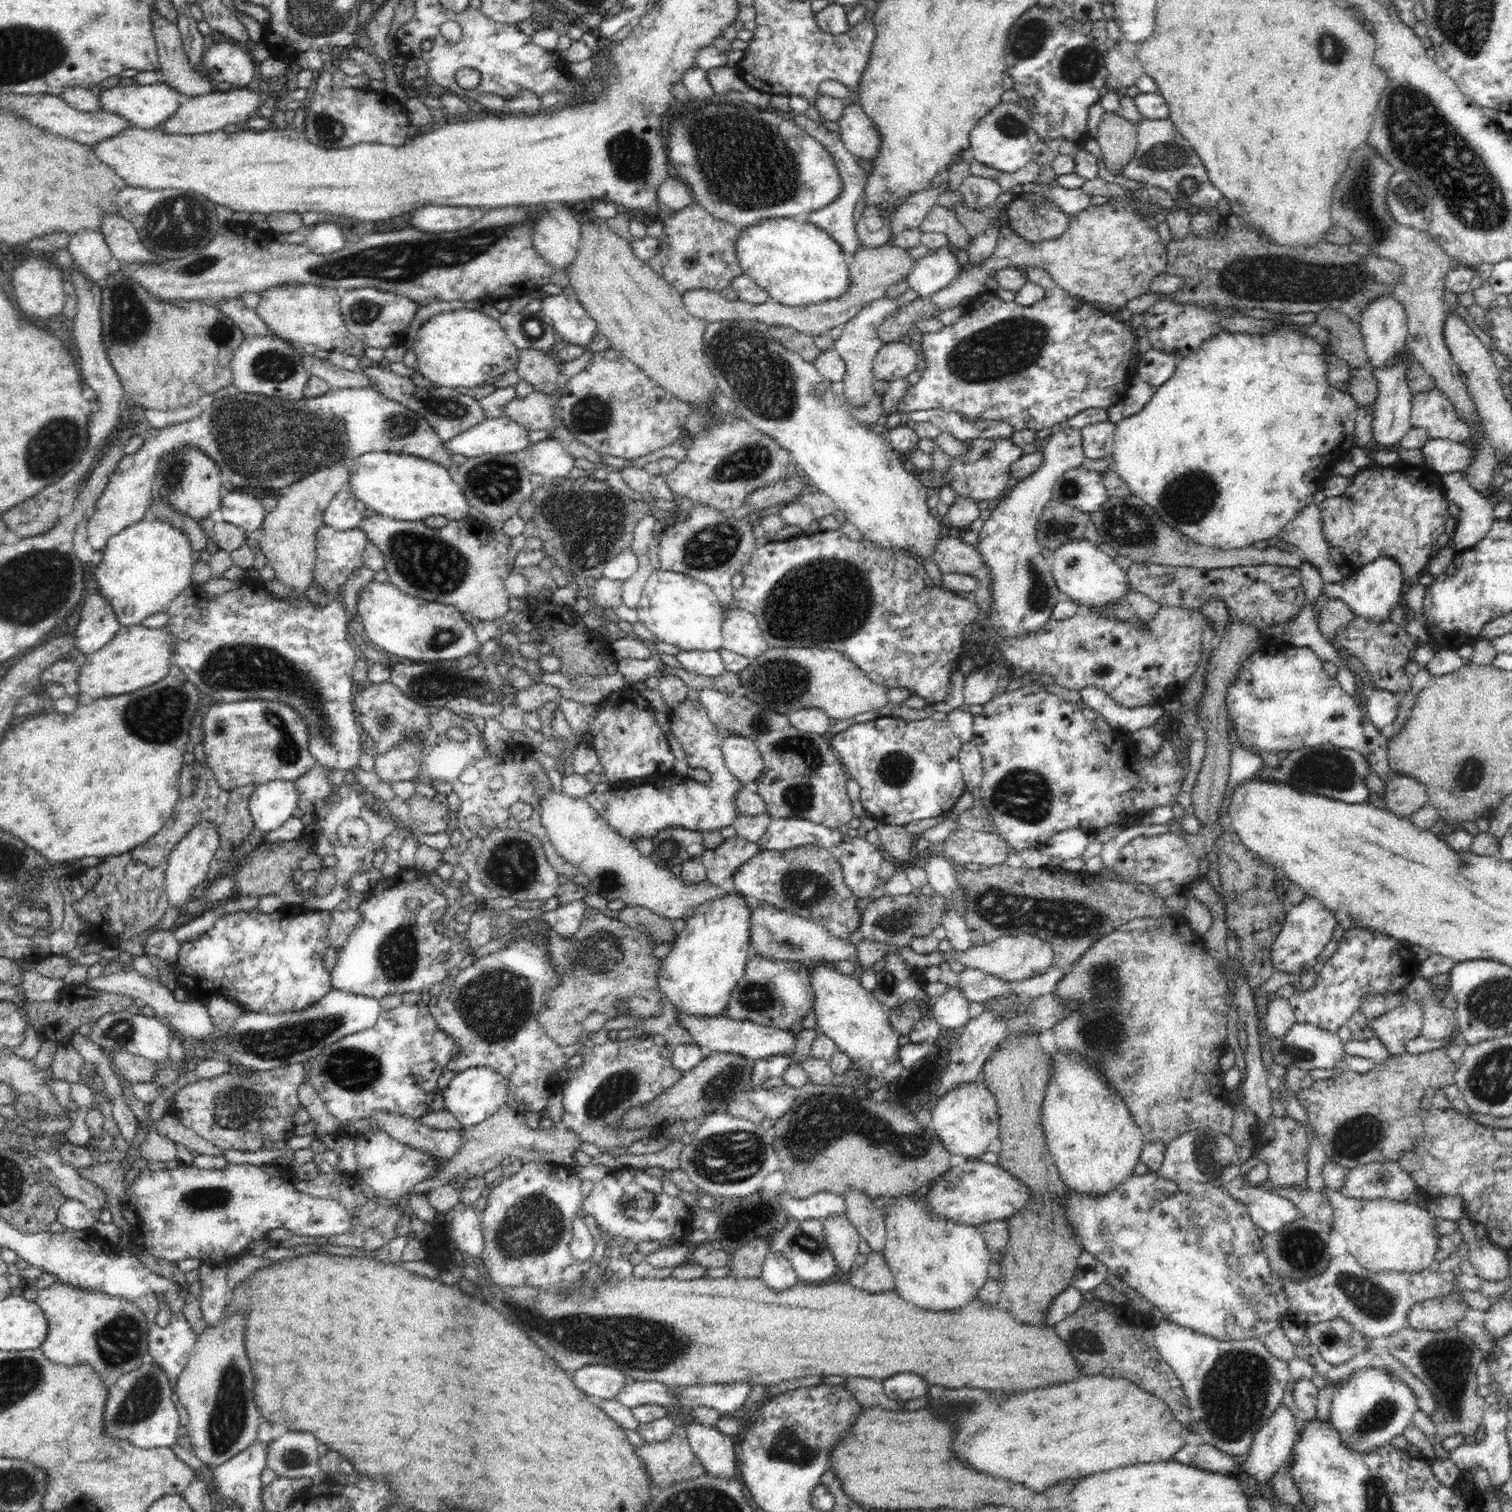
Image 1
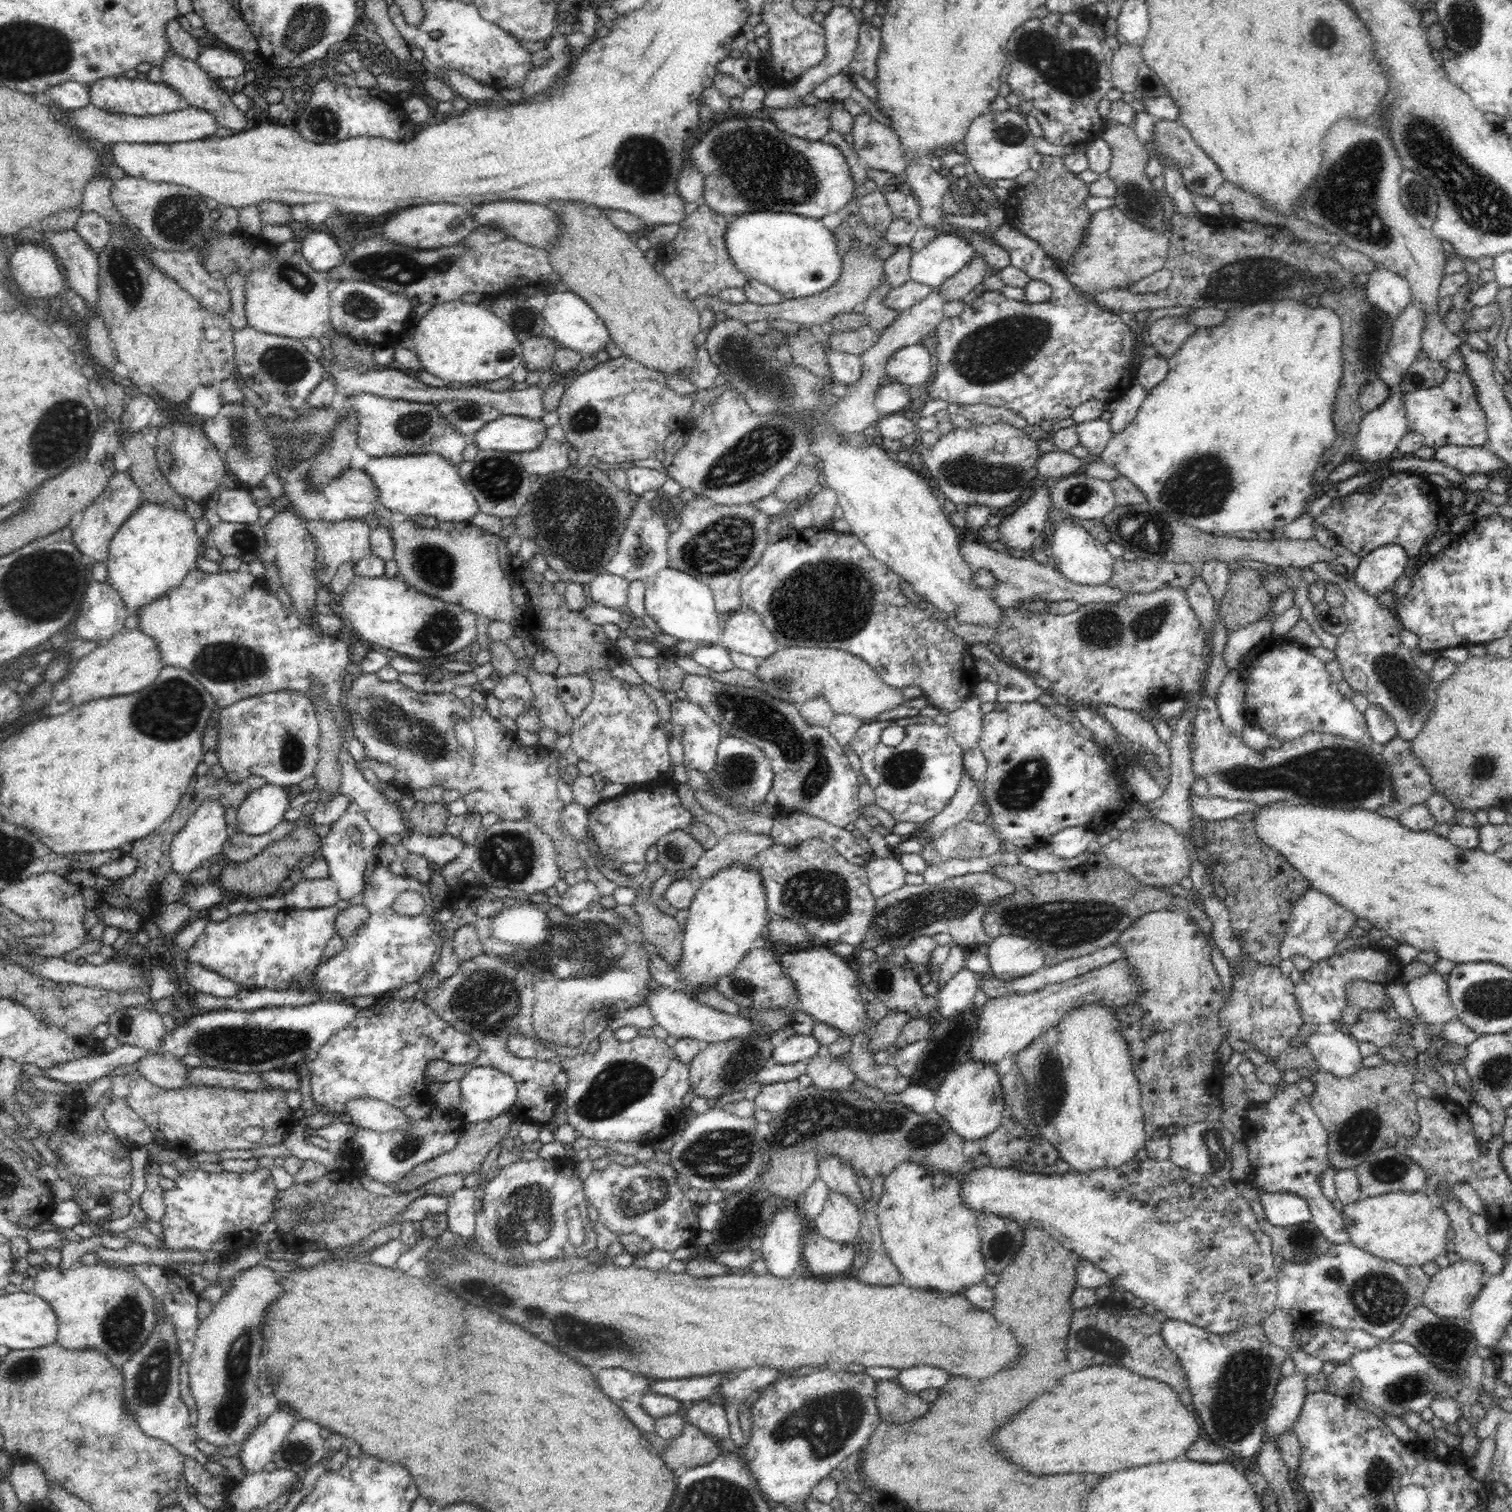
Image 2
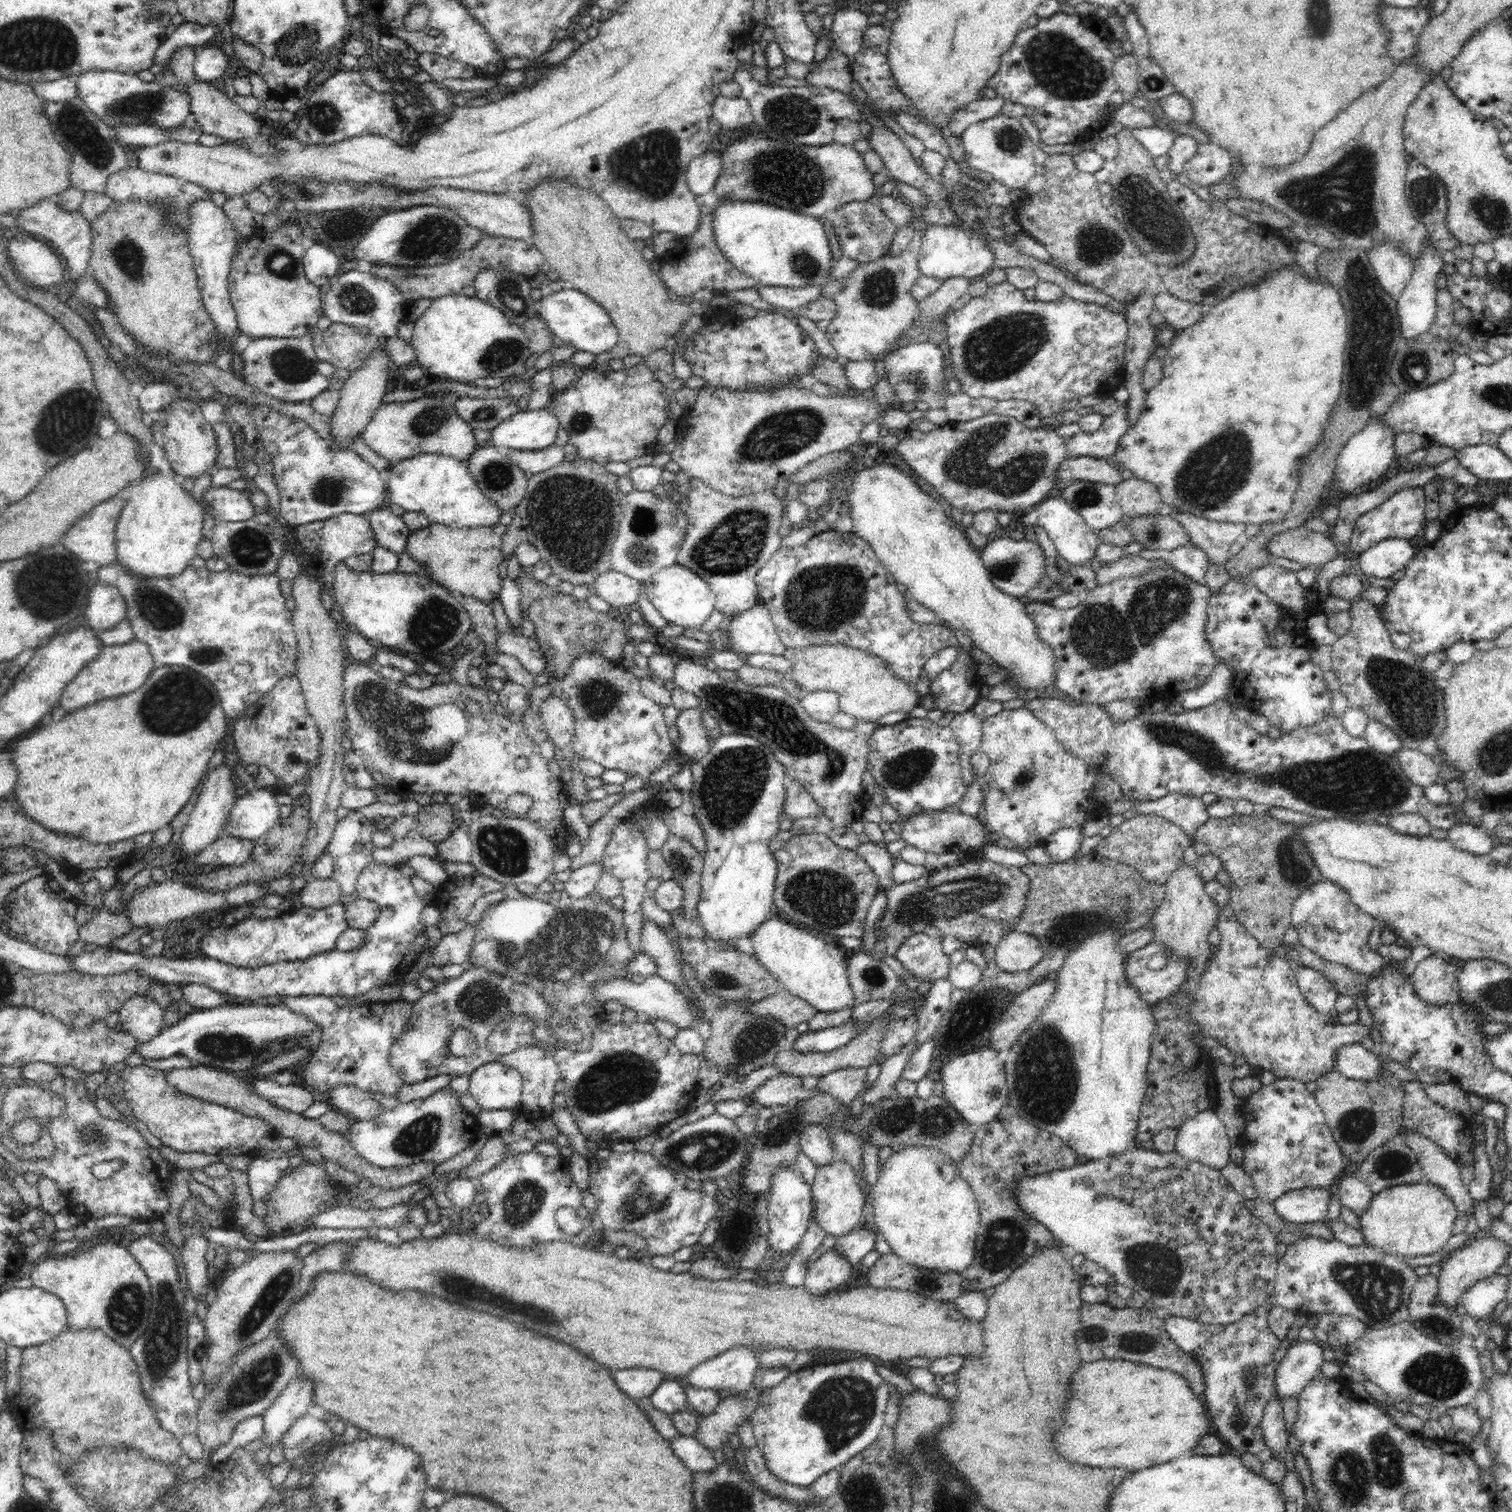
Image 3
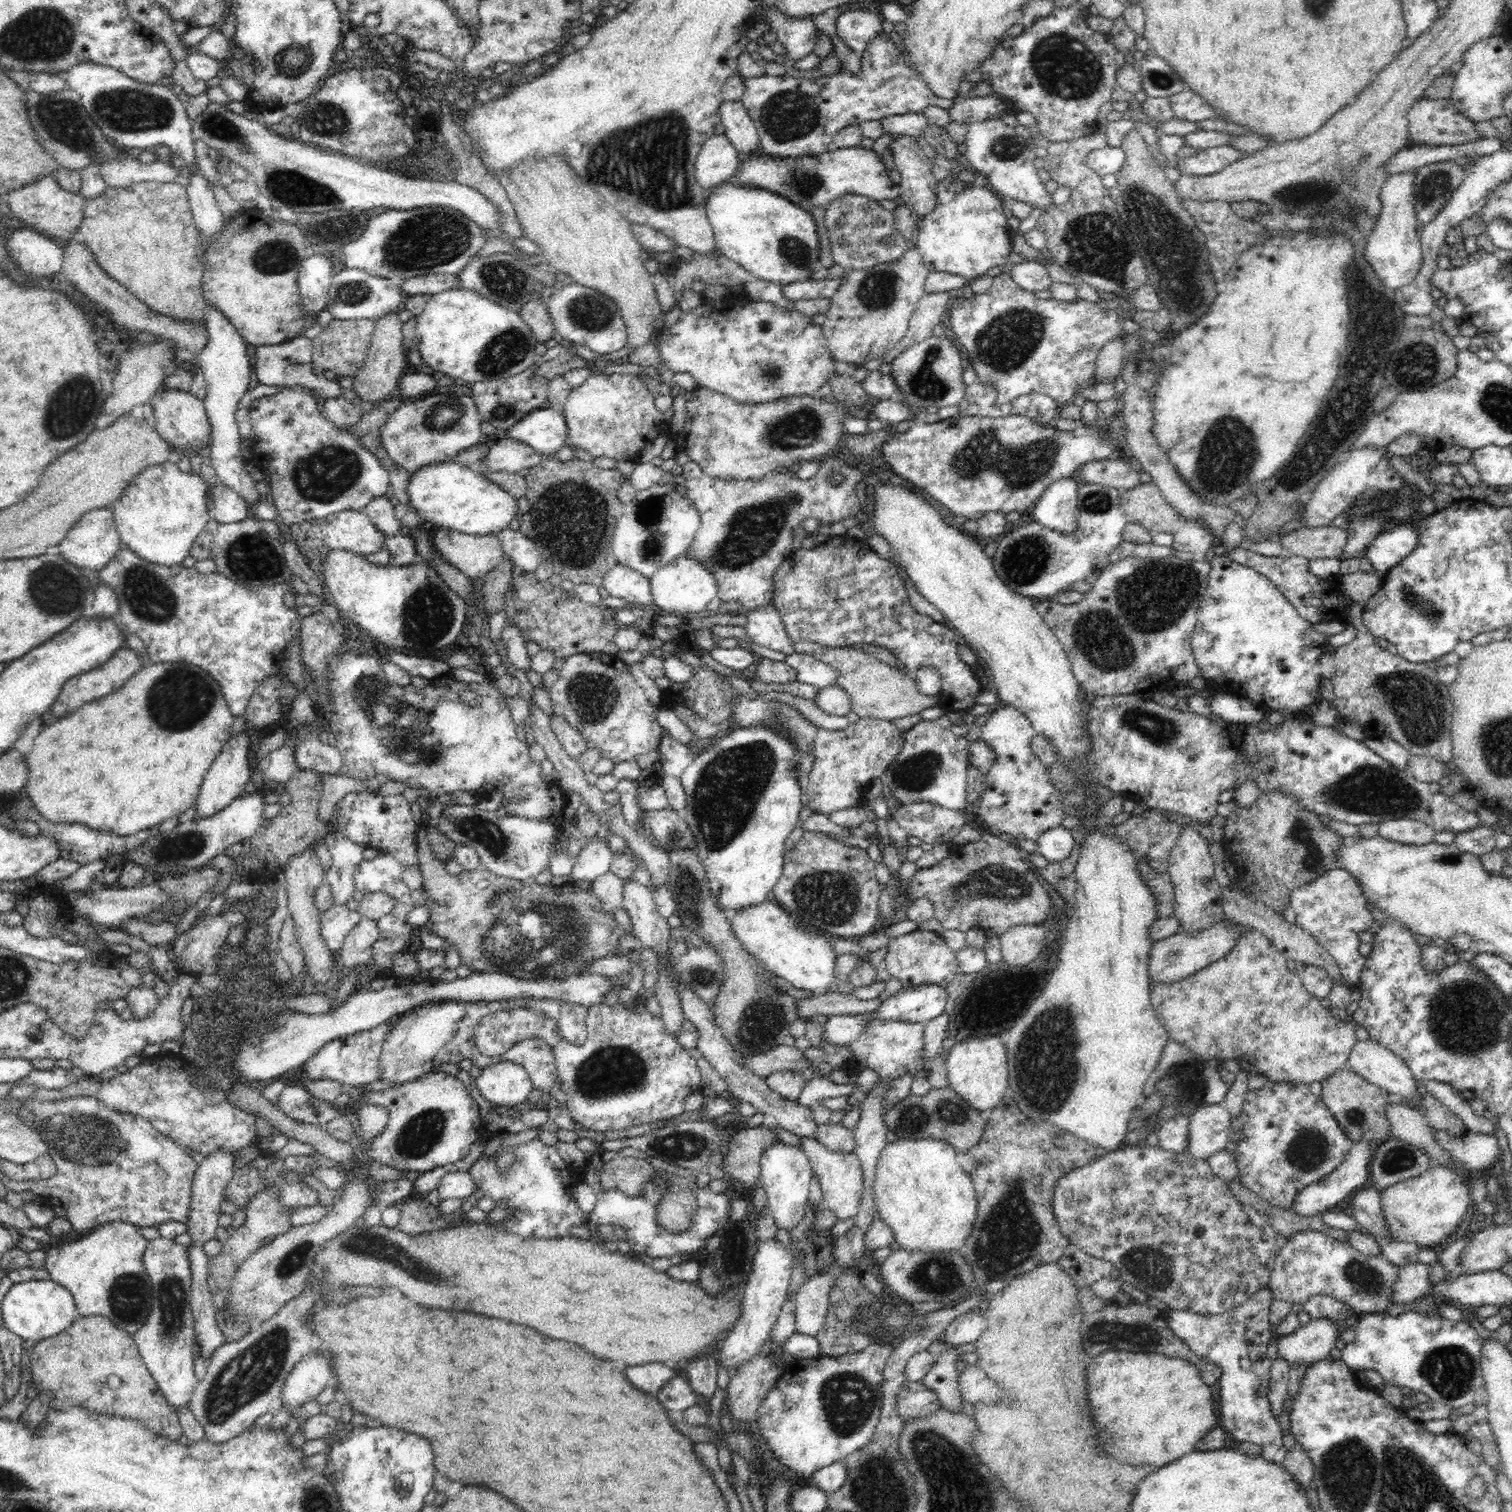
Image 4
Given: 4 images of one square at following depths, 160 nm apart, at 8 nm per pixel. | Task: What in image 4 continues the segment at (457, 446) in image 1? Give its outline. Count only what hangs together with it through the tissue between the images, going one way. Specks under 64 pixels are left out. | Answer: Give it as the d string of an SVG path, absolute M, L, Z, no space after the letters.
M542 406L509 428L507 437L531 446L540 454L556 453L565 445L568 426L562 412Z

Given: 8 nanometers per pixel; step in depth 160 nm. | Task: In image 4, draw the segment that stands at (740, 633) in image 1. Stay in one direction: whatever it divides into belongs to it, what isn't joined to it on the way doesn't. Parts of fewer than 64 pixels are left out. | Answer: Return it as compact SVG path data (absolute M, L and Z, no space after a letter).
M772 603L748 611L747 617L748 622L743 627L750 644L754 642L782 654L794 653L795 644L788 638L779 612Z

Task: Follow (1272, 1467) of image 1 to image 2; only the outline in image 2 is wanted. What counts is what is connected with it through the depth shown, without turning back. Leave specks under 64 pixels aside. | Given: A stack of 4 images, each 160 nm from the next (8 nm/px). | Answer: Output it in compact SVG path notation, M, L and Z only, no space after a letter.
M1295 1372L1293 1376L1288 1378L1283 1377L1281 1379L1265 1420L1263 1440L1270 1440L1270 1438L1278 1439L1278 1436L1284 1434L1288 1428L1293 1428L1296 1420L1298 1420L1300 1410L1302 1410L1303 1402L1305 1401L1306 1378L1308 1378L1308 1376Z

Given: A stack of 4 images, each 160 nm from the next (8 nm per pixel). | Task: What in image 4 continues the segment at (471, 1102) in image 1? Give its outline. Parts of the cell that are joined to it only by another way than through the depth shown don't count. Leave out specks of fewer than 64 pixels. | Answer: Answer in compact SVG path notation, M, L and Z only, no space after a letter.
M497 1062L485 1066L475 1078L475 1086L487 1102L501 1107L525 1102L533 1089L526 1069L513 1062Z

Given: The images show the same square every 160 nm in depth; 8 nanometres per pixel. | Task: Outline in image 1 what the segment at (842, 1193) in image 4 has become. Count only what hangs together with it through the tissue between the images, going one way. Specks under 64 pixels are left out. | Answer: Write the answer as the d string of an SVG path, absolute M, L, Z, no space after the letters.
M834 1214L823 1221L826 1246L832 1251L838 1270L846 1273L854 1270L854 1260L859 1255L859 1235L846 1214Z

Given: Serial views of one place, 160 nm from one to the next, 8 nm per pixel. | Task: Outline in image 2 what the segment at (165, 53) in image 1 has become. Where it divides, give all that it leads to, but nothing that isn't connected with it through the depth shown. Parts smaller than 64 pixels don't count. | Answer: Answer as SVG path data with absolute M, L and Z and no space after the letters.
M168 47L163 62L161 63L162 83L171 86L180 93L185 106L192 106L198 109L210 111L216 117L218 126L230 128L234 133L239 133L250 128L251 122L242 111L240 111L232 101L230 93L216 80L208 76L207 72L195 60L188 60L172 51Z

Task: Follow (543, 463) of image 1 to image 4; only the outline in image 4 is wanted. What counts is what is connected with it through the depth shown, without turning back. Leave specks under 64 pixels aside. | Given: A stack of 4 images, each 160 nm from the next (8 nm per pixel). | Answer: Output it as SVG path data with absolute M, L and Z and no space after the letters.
M506 436L500 440L494 440L485 456L484 465L490 471L516 473L522 468L538 466L542 460L544 456L534 448Z

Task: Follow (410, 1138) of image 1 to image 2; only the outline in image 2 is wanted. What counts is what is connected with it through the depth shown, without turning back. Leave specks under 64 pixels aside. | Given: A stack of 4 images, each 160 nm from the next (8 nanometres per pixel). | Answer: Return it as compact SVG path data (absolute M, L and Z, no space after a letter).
M356 1098L346 1104L346 1113L355 1126L374 1132L388 1132L406 1128L410 1117L402 1109L396 1108L376 1098Z

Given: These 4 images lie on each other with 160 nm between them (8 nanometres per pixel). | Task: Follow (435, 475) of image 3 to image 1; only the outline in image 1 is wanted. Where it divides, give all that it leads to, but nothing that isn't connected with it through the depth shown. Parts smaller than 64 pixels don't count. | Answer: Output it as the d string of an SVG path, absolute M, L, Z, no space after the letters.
M368 453L355 458L353 468L348 473L350 477L349 488L351 488L353 497L363 502L366 508L369 507L376 514L388 518L403 521L423 521L428 516L444 516L451 521L469 518L469 512L473 510L461 488L452 480L449 469L437 462L406 454Z

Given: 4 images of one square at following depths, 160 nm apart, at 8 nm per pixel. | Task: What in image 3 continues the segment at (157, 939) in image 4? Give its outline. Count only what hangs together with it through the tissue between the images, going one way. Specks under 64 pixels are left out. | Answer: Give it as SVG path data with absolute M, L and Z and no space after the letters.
M104 908L97 909L97 911L86 924L80 926L79 938L84 944L107 947L114 938L128 934L132 927L134 929L128 916L124 913L114 915Z

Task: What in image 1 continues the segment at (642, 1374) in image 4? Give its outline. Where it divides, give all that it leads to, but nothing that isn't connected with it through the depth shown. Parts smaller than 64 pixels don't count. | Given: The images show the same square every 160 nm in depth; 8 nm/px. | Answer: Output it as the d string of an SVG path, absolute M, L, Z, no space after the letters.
M584 1366L574 1372L576 1388L604 1400L614 1399L628 1381L620 1370L609 1366Z

